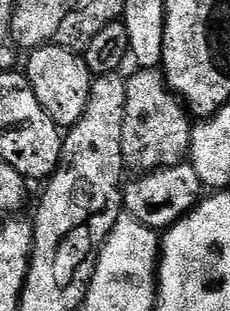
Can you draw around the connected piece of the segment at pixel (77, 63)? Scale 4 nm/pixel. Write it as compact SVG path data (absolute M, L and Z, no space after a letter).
M50 43L47 47L36 47L29 52L24 66L26 80L30 82L32 93L36 93L36 101L44 105L44 113L52 117L59 129L69 129L84 117L84 109L88 109L88 97L92 76L85 58L77 50L68 47L57 47Z

